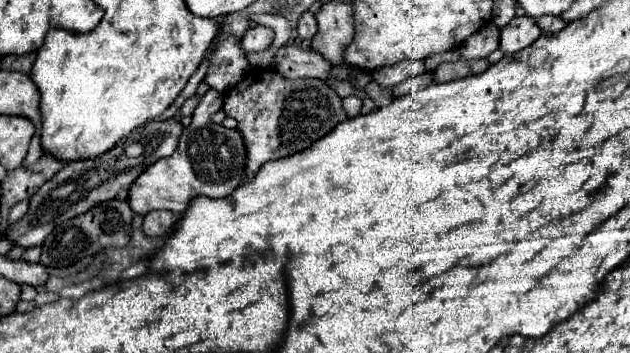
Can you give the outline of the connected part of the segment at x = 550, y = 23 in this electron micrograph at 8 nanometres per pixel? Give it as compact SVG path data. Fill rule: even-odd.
M539 17L535 21L543 33L557 33L567 25L567 23L563 23L561 17Z

